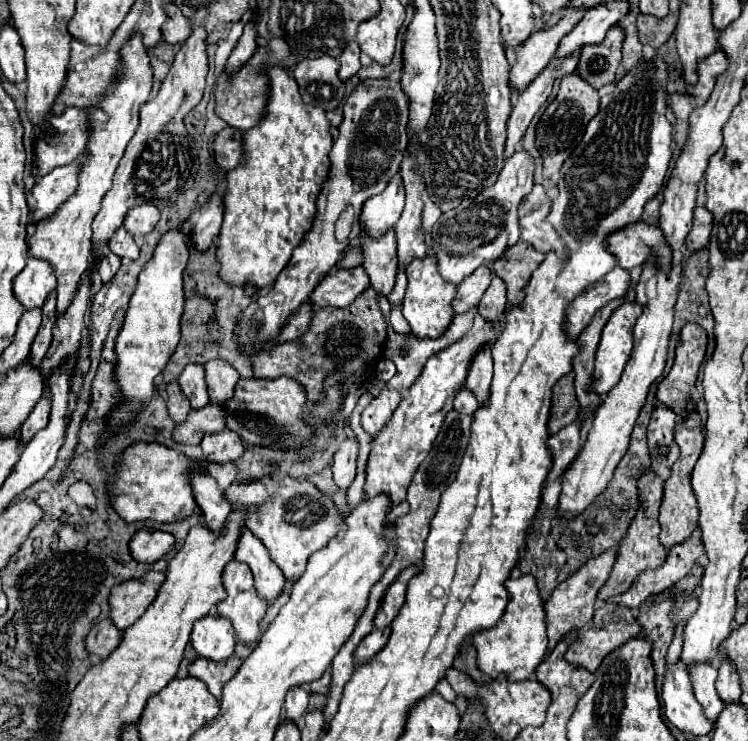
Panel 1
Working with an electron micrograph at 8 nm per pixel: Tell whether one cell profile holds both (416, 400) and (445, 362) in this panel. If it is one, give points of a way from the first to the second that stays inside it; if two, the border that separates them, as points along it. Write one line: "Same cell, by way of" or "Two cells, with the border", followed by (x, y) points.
Same cell, by way of (418, 386), (434, 377)

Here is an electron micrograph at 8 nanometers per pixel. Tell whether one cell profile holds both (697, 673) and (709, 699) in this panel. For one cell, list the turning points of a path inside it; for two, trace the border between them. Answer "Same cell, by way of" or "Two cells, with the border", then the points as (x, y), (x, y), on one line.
Same cell, by way of (707, 685)

